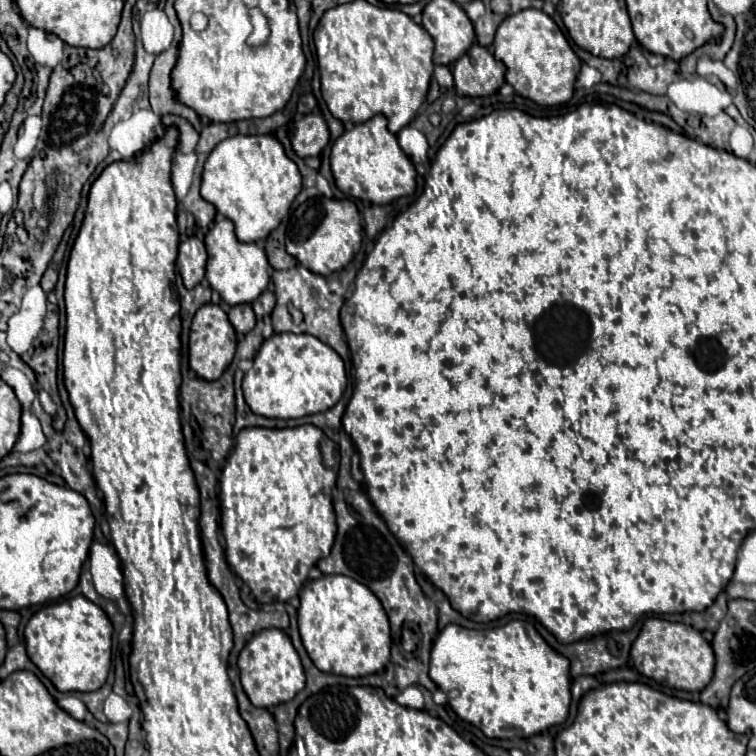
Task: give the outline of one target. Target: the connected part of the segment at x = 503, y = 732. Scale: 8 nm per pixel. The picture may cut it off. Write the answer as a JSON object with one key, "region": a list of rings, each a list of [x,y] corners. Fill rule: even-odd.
{"region":[[[510,621],[494,629],[464,629],[460,625],[446,625],[432,647],[430,679],[448,697],[452,711],[466,723],[478,727],[488,739],[528,739],[568,717],[570,707],[570,665],[558,655],[526,621]]]}

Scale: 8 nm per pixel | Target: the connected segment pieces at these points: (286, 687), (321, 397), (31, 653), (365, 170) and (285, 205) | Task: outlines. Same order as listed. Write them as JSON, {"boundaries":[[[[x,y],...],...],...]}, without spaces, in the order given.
{"boundaries":[[[[264,629],[258,635],[254,635],[246,647],[242,649],[238,657],[238,667],[240,667],[240,681],[242,687],[256,707],[274,707],[278,703],[286,703],[294,699],[298,691],[304,689],[306,679],[304,679],[304,669],[300,663],[300,657],[290,641],[290,637],[280,631],[280,629]]],[[[278,333],[266,339],[254,357],[254,365],[242,381],[244,399],[252,413],[270,419],[298,419],[334,407],[346,387],[346,371],[340,355],[314,335]]],[[[84,595],[50,603],[34,613],[24,629],[24,641],[30,661],[58,691],[90,693],[106,683],[112,659],[112,623],[106,613]]],[[[376,115],[364,123],[358,123],[338,137],[332,145],[330,167],[334,183],[340,191],[374,205],[386,205],[400,197],[412,195],[416,189],[416,169],[412,161],[404,157],[396,137],[388,131],[384,115]]],[[[236,135],[236,137],[230,137],[228,141],[222,141],[220,145],[216,145],[216,149],[210,153],[208,161],[204,163],[202,187],[200,187],[200,195],[208,203],[212,203],[220,215],[228,217],[234,223],[236,237],[244,243],[264,241],[286,217],[292,201],[296,199],[296,195],[300,191],[302,191],[300,171],[298,171],[296,163],[286,157],[280,141],[272,135],[252,135],[252,137]]]]}

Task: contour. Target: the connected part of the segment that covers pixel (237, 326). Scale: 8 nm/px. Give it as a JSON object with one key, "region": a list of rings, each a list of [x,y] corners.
{"region":[[[236,305],[228,311],[228,319],[234,327],[236,333],[248,333],[254,329],[254,323],[256,323],[256,317],[254,317],[254,311],[250,305]]]}

